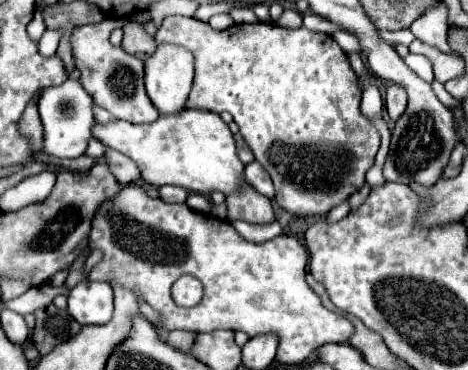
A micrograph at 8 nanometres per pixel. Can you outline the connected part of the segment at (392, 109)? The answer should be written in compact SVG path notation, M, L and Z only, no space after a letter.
M388 87L386 93L386 109L392 121L398 121L406 111L406 93L402 87Z

